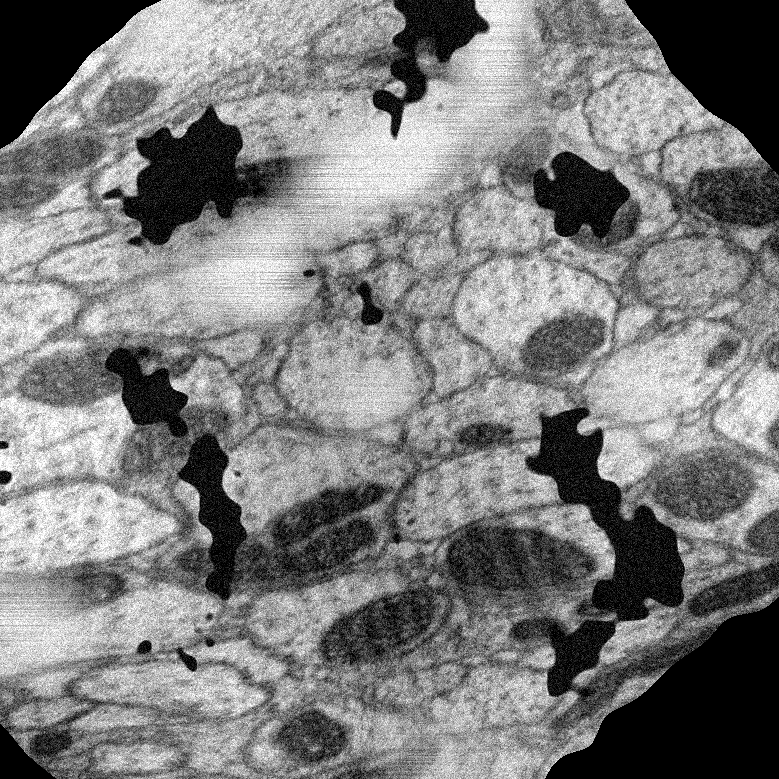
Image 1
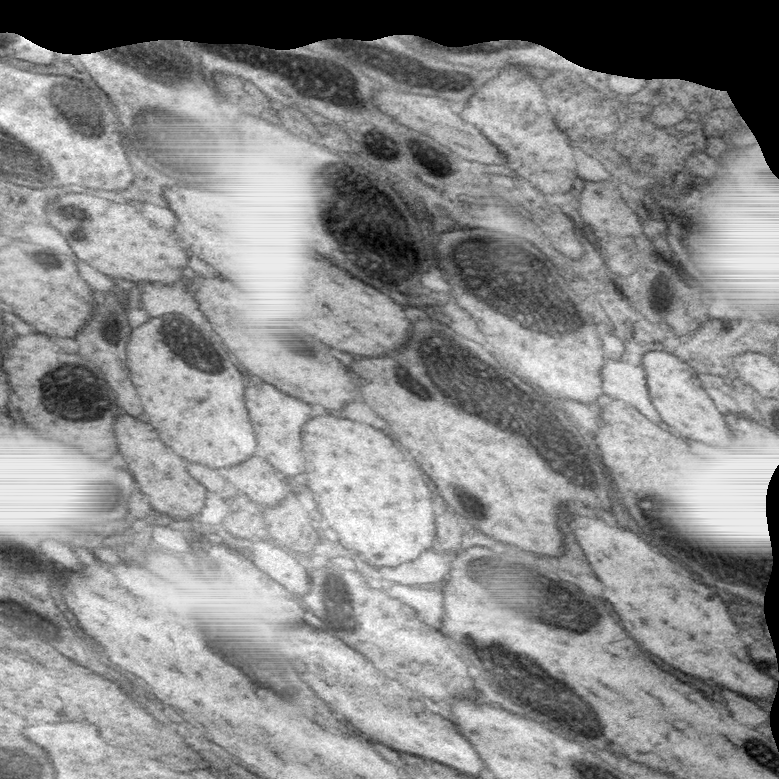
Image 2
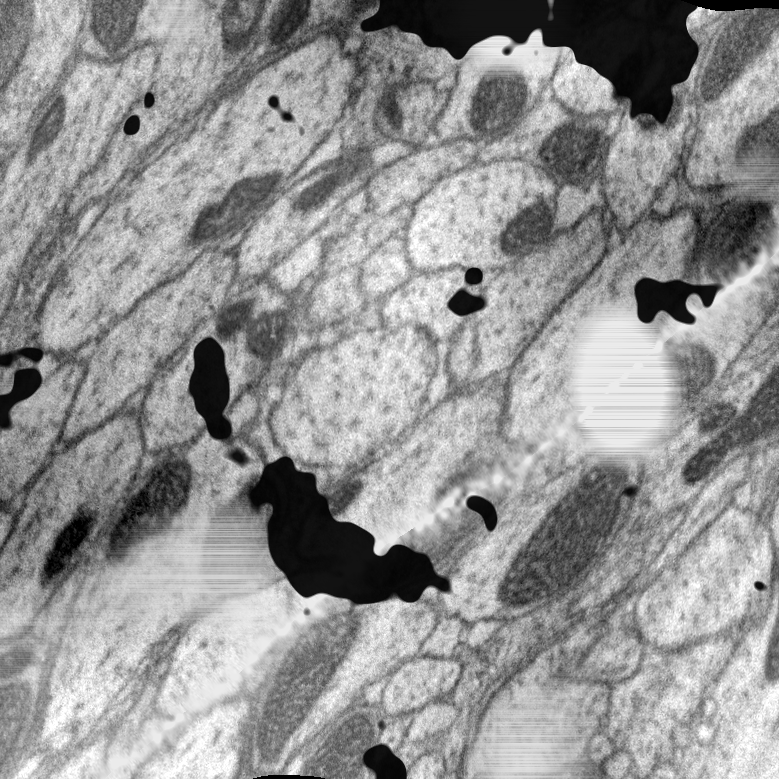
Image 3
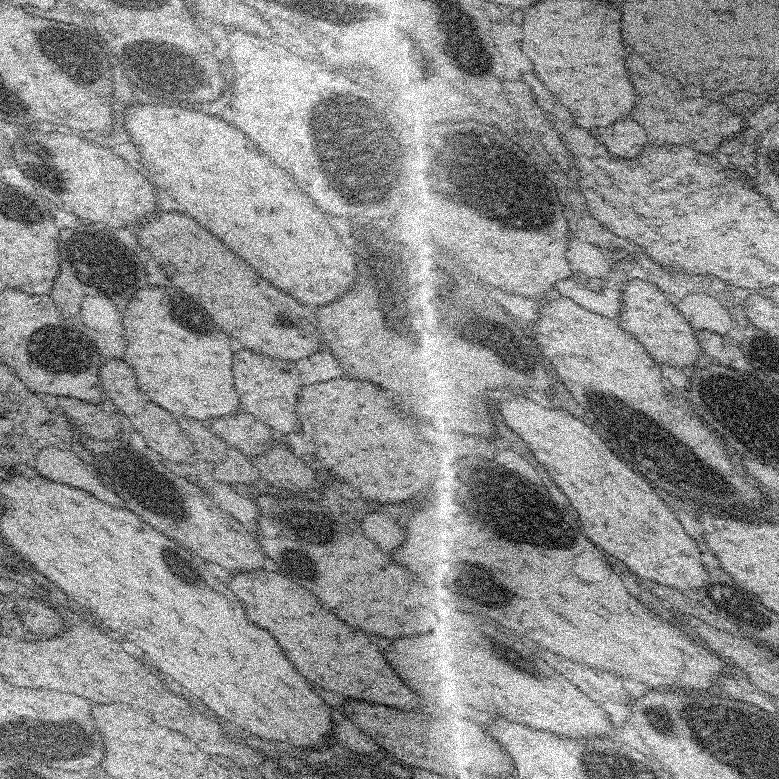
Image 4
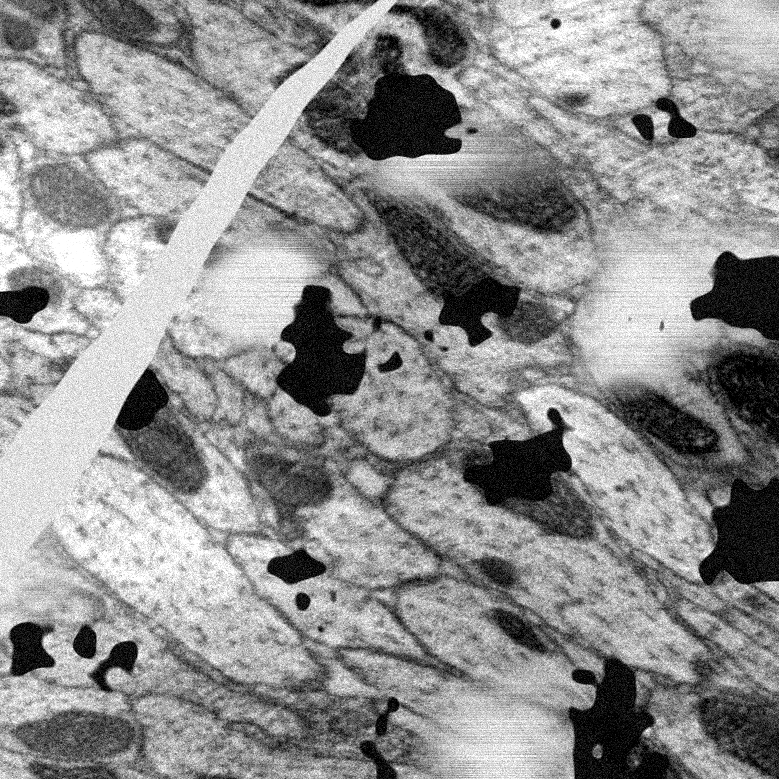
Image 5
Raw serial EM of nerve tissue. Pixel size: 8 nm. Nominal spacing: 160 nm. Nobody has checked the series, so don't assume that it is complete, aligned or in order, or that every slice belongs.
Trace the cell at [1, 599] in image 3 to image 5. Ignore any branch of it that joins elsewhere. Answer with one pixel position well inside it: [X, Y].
[489, 640]

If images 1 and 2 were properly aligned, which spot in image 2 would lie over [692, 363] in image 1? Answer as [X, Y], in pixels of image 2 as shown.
[124, 243]

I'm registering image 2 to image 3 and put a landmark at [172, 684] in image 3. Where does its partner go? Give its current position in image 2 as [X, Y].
[694, 653]

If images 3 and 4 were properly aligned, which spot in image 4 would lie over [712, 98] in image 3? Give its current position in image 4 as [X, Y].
[49, 121]

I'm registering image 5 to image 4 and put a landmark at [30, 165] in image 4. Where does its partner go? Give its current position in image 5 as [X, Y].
[5, 108]

